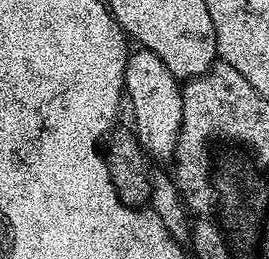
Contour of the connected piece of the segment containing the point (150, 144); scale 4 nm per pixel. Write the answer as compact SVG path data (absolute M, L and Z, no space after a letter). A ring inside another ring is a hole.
M136 47L127 57L123 86L126 103L131 103L131 116L135 119L133 127L139 135L144 152L170 161L175 154L175 142L179 137L179 126L183 117L180 81L157 54L147 48Z

